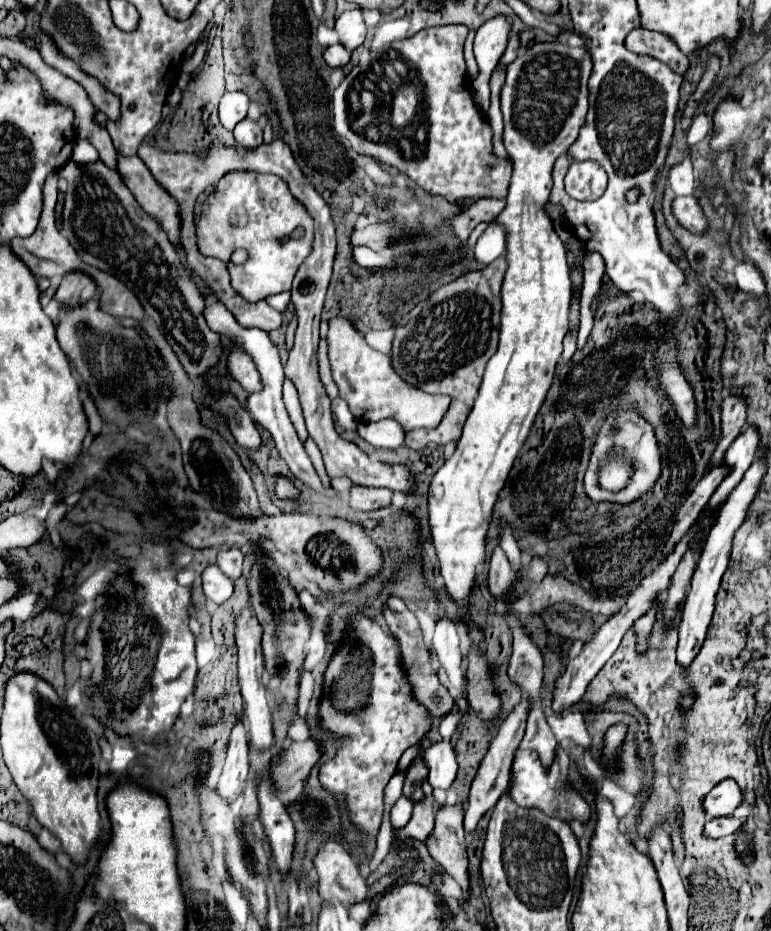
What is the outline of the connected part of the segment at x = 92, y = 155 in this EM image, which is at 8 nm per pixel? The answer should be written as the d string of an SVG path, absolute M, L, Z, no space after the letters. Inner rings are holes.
M77 140L77 146L73 150L73 160L93 164L93 160L99 160L99 154L87 140Z

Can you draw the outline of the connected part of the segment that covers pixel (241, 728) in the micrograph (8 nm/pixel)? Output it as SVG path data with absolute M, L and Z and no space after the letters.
M239 718L231 730L229 738L229 750L227 750L227 760L217 784L219 794L225 800L235 802L241 790L241 784L247 780L249 772L249 760L247 760L247 730L243 724L243 718Z

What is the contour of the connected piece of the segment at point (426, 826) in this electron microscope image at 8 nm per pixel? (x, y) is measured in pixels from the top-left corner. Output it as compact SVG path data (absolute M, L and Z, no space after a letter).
M427 782L421 784L423 792L425 792L425 800L415 804L413 806L413 814L411 814L411 820L399 828L395 834L399 840L407 840L407 838L413 838L413 840L421 840L425 842L425 838L431 834L433 830L433 820L435 820L435 800L431 796L431 786Z

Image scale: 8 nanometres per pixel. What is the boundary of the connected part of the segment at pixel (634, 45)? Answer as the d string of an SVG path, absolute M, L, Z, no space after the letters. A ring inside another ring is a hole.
M635 28L625 38L625 46L629 46L631 52L647 54L647 56L661 60L663 64L673 68L673 72L677 72L679 76L685 76L689 70L687 56L683 56L683 52L677 50L673 40L665 38L663 34L655 34L655 32L643 30L643 28Z

